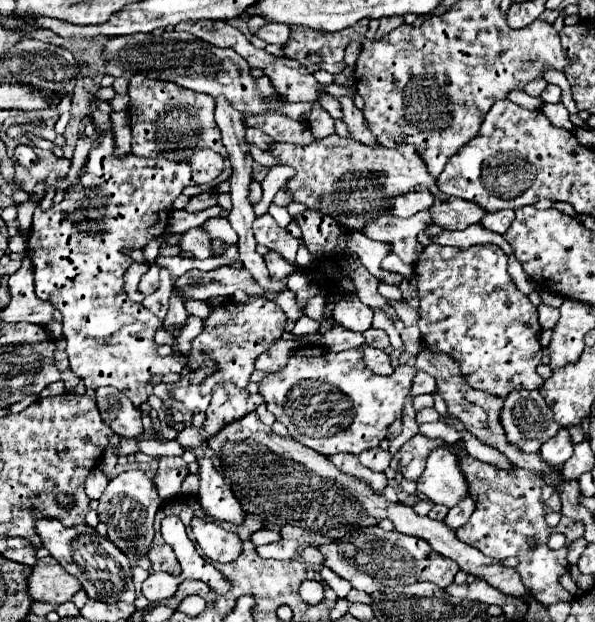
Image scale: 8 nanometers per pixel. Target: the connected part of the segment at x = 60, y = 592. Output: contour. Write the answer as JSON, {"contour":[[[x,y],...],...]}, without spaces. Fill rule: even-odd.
{"contour":[[[54,557],[38,559],[36,567],[32,569],[28,577],[28,593],[36,601],[60,605],[74,597],[76,591],[80,591],[82,585],[76,581],[76,577],[68,575],[64,569],[60,569],[58,561]]]}

